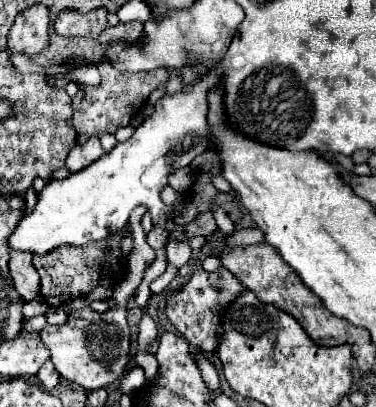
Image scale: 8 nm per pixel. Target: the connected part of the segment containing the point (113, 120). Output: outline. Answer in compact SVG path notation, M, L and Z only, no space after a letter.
M105 62L105 70L101 70L101 84L99 86L79 86L77 96L73 98L73 116L71 124L79 134L99 136L99 134L115 134L117 128L127 126L131 118L141 110L147 102L149 94L169 80L169 72L165 68L157 68L149 74L131 74L121 72L115 64Z

